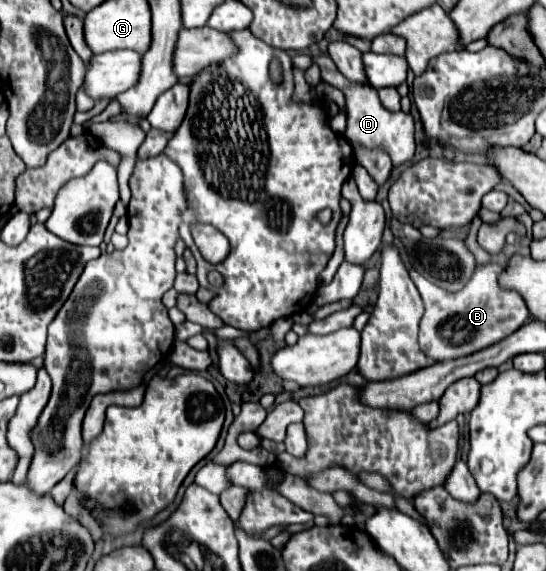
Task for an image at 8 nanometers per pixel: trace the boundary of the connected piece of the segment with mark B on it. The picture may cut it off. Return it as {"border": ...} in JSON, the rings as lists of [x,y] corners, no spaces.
{"border":[[[502,263],[476,267],[470,283],[466,283],[466,287],[456,293],[434,287],[420,273],[410,271],[410,277],[424,301],[424,317],[420,321],[420,349],[428,357],[436,361],[466,357],[506,339],[510,333],[518,331],[524,325],[524,321],[528,319],[528,307],[518,293],[504,291],[498,285],[502,269]]]}

